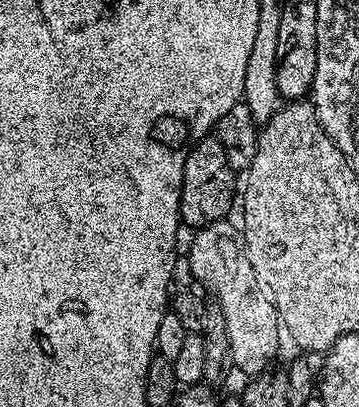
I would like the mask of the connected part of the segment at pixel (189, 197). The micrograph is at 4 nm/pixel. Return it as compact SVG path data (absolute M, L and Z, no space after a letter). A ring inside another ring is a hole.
M207 135L201 137L188 151L188 159L184 163L182 176L182 194L178 211L183 226L191 225L197 231L206 225L223 220L230 208L236 205L236 170L228 163L228 155L224 155L224 147L220 147L217 137Z

